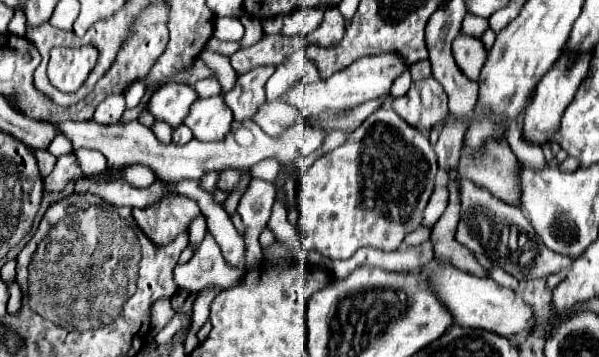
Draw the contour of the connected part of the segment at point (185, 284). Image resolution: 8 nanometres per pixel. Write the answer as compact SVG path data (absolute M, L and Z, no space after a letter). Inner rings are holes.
M211 232L205 234L199 250L187 264L179 264L173 270L173 280L179 288L187 292L199 292L205 286L217 284L221 288L229 288L239 284L243 278L243 270L231 268L221 254L221 248Z

